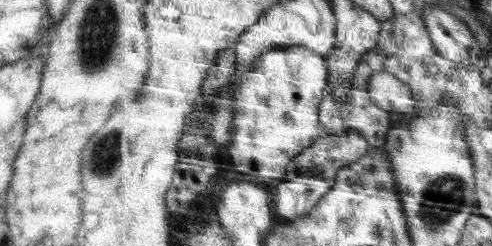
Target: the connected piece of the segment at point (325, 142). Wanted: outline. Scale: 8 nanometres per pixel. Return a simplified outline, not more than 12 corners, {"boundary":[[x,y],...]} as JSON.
{"boundary":[[359,131],[320,137],[292,171],[319,169],[333,186],[371,143]]}

